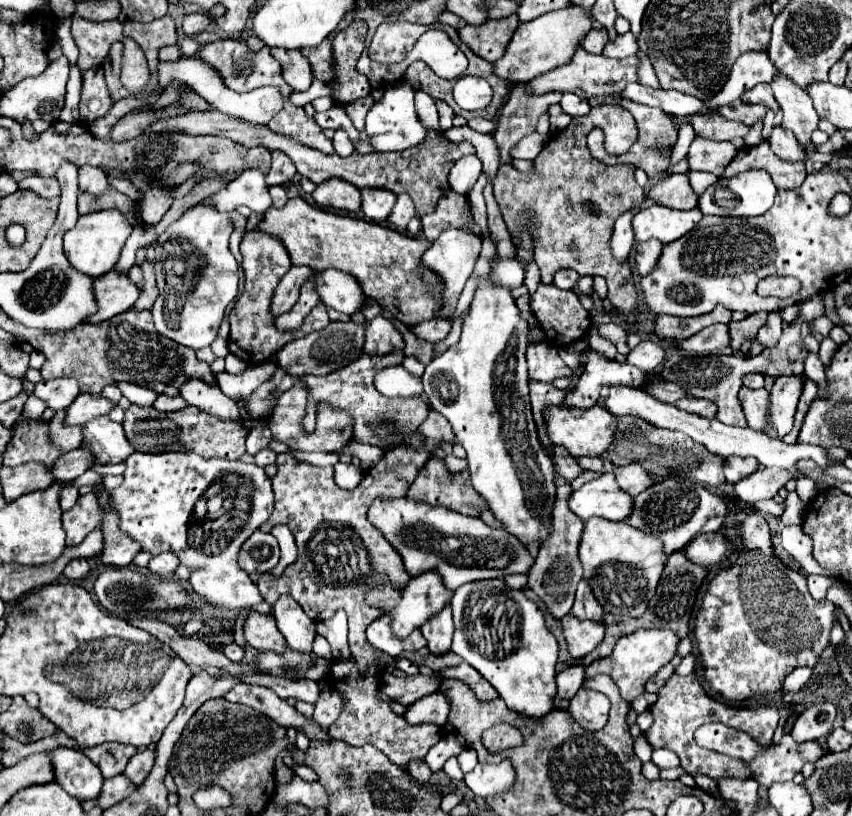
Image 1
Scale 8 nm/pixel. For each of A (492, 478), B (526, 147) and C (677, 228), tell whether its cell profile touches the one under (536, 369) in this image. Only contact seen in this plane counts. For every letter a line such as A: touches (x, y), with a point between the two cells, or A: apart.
A: touches (526, 362)
B: apart
C: apart

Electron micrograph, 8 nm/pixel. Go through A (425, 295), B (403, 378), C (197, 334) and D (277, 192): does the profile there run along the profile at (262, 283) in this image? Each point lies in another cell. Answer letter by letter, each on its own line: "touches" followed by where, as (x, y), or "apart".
A: touches (279, 242)
B: apart
C: touches (230, 305)
D: apart

